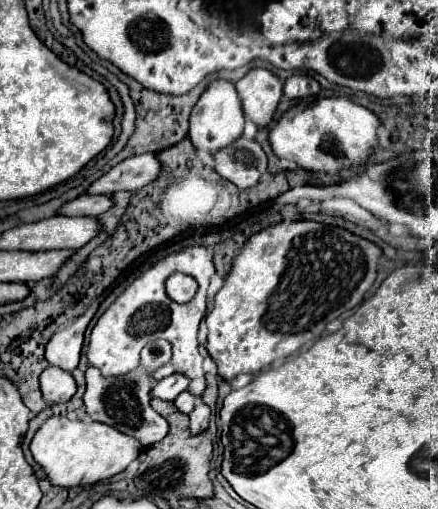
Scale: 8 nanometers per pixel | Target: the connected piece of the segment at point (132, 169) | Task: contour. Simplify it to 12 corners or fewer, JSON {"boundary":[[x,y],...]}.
{"boundary":[[153,153],[133,155],[93,181],[87,195],[137,191],[157,177]]}

